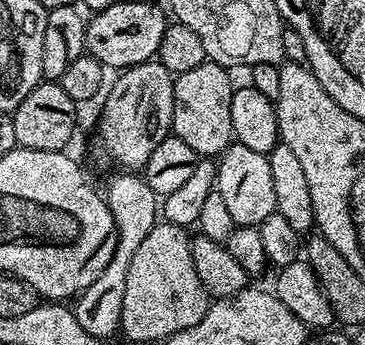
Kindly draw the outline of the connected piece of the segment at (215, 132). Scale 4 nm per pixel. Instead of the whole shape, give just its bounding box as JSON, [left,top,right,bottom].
[171,59,234,159]

